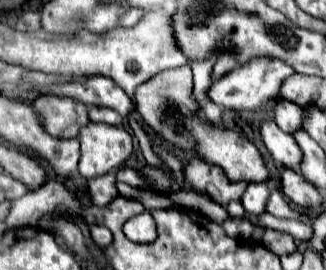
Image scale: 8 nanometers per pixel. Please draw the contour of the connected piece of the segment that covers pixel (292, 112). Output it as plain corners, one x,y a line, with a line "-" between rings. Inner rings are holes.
279,98
275,100
273,104
273,120
275,124
287,132
287,134
293,134
295,130
301,128
301,118
303,118
303,112
297,104
285,100
285,98

